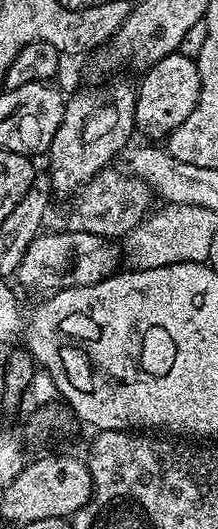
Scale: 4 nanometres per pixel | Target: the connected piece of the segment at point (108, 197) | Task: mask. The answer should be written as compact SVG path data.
M118 167L101 169L87 185L73 194L66 221L76 233L91 233L107 239L122 239L151 212L152 190L145 182Z

